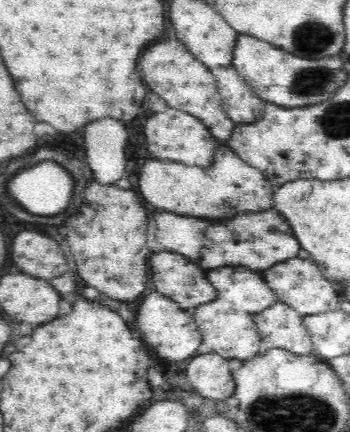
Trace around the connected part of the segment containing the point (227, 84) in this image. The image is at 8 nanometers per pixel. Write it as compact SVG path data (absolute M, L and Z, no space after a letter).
M232 66L212 70L219 92L220 105L235 124L247 124L259 120L267 105L257 97L247 82Z

